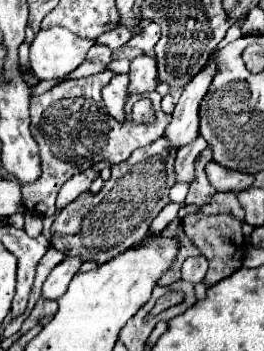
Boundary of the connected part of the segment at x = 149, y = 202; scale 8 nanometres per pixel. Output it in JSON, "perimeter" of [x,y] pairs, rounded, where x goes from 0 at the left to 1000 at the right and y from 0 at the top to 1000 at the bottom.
{"perimeter":[[[606,390],[598,402],[515,425],[470,464],[424,470],[424,504],[394,516],[394,533],[379,550],[348,556],[341,544],[311,550],[288,573],[250,584],[197,635],[197,698],[220,704],[220,715],[242,715],[250,732],[311,732],[311,744],[356,744],[364,755],[386,755],[439,732],[447,721],[477,715],[485,704],[523,698],[568,658],[568,635],[591,624],[591,613],[636,584],[644,561],[636,544],[659,527],[659,447],[674,425],[644,425],[644,402],[629,390]]]}

